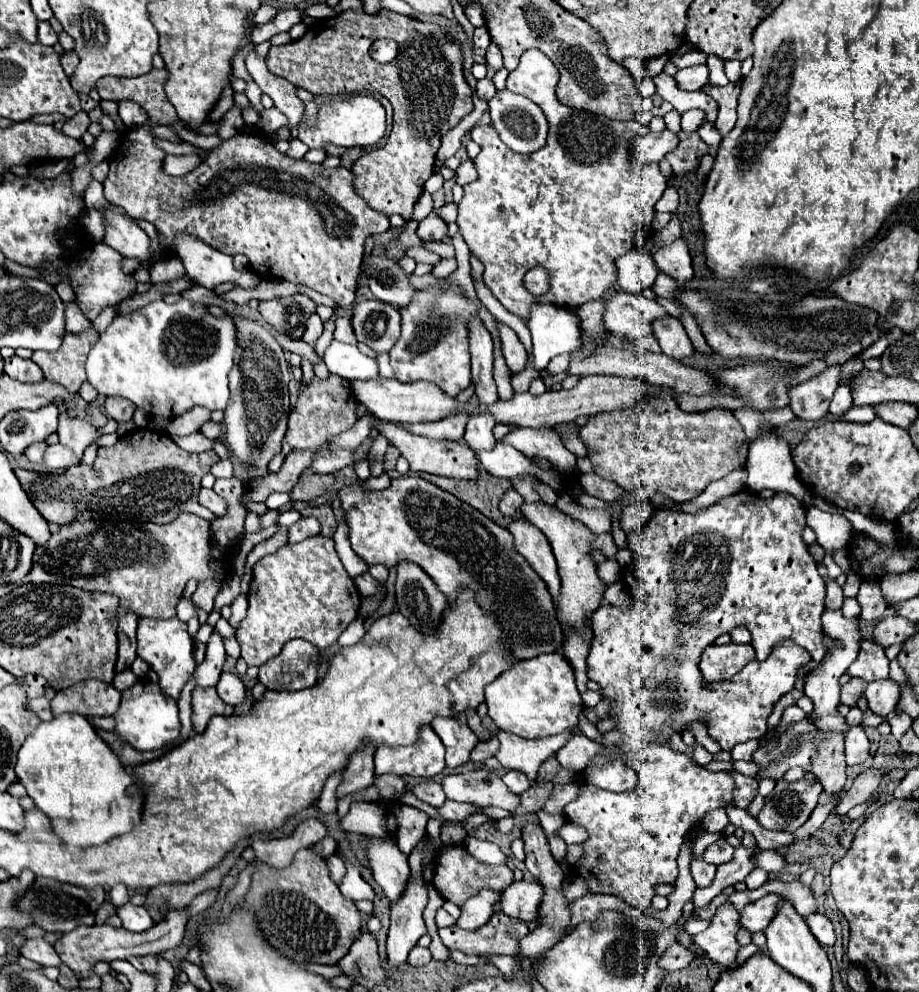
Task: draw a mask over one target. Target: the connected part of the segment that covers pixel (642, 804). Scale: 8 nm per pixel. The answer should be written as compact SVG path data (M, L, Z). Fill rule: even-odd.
M741 490L697 514L657 508L647 522L647 530L643 526L639 532L631 532L629 546L637 560L635 574L639 580L635 608L633 612L621 612L615 606L595 610L595 638L587 664L589 678L599 682L603 686L601 694L611 700L609 716L617 718L615 728L625 734L625 744L619 746L627 756L623 762L637 772L639 780L631 792L615 794L599 790L593 784L587 784L585 778L579 778L577 784L581 786L581 792L587 792L589 796L579 794L577 800L565 806L569 822L587 822L583 826L589 832L589 840L583 842L585 854L575 864L575 870L587 880L591 892L615 894L639 910L649 908L651 898L655 896L655 884L675 882L679 848L689 828L701 822L705 812L731 804L733 778L729 774L711 774L681 752L673 752L665 746L665 738L673 732L683 732L691 720L709 718L709 736L723 748L757 740L767 732L767 716L771 714L773 704L785 692L793 690L801 666L825 658L827 650L821 644L825 582L801 538L803 528L805 508L795 496L777 492L767 500L751 490ZM737 626L745 626L751 632L757 660L747 664L727 682L705 684L697 668L701 652L713 644L717 636L731 632Z

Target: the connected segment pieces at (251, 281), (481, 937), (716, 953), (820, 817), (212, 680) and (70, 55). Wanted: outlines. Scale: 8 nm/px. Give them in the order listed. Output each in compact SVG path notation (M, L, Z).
M177 234L175 238L175 254L181 258L185 272L201 286L215 288L223 282L233 282L243 288L255 288L257 282L253 274L239 272L233 266L233 258L207 246L195 236Z
M493 914L491 920L479 930L465 932L457 926L439 928L439 936L447 948L461 950L465 954L509 954L515 956L521 938L535 930L537 922L521 922L507 914Z
M731 902L723 904L717 908L711 926L693 936L693 942L705 950L705 954L727 968L739 968L737 964L737 952L739 952L739 942L737 942L737 932L741 926L737 926L739 912Z
M824 793L820 794L819 800L822 804L819 803L812 812L809 820L793 832L796 842L806 840L808 837L812 836L824 824L827 816L836 805L836 800L829 798Z
M213 630L211 640L207 642L205 660L197 666L197 670L193 674L195 680L197 680L197 686L215 686L219 682L225 656L227 654L225 654L225 648L223 648L223 636L217 630Z
M65 52L65 54L61 56L61 66L63 66L63 70L65 70L65 74L67 74L69 78L73 76L73 72L75 72L75 68L77 68L77 62L79 62L79 58L77 58L75 52Z

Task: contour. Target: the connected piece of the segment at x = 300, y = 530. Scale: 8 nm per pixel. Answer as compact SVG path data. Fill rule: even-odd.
M301 518L289 528L289 544L295 544L319 534L321 534L321 522L317 518Z

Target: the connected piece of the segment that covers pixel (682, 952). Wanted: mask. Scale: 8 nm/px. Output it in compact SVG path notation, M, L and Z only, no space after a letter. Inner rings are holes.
M673 944L661 956L661 966L665 970L681 970L681 968L687 968L693 960L695 960L695 952L693 950L685 948L685 946L679 946L679 944Z

